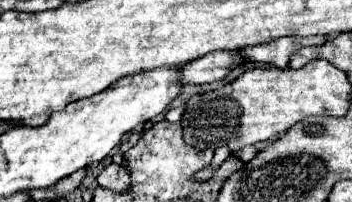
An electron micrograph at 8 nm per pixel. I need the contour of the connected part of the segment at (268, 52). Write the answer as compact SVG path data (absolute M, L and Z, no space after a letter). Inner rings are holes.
M279 37L269 43L253 45L253 47L243 47L239 53L247 61L259 61L259 63L269 63L275 67L287 67L289 65L289 55L301 47L307 45L321 45L323 41L331 39L329 37L311 37L311 39L295 39L295 37Z

